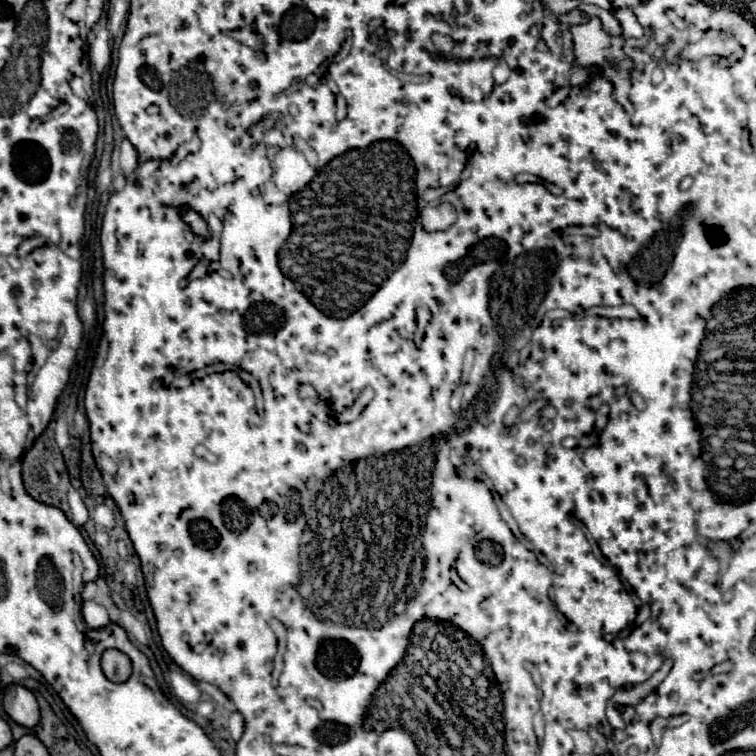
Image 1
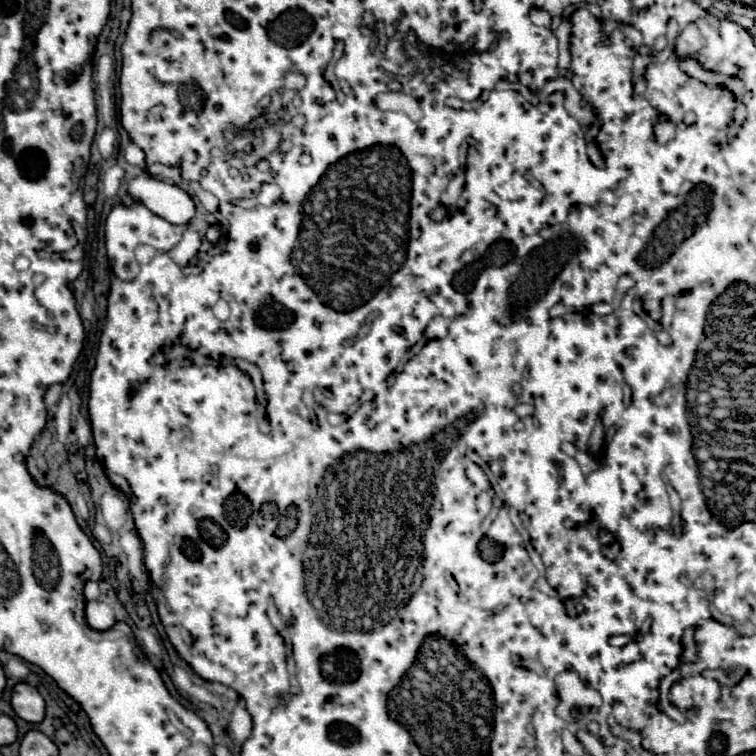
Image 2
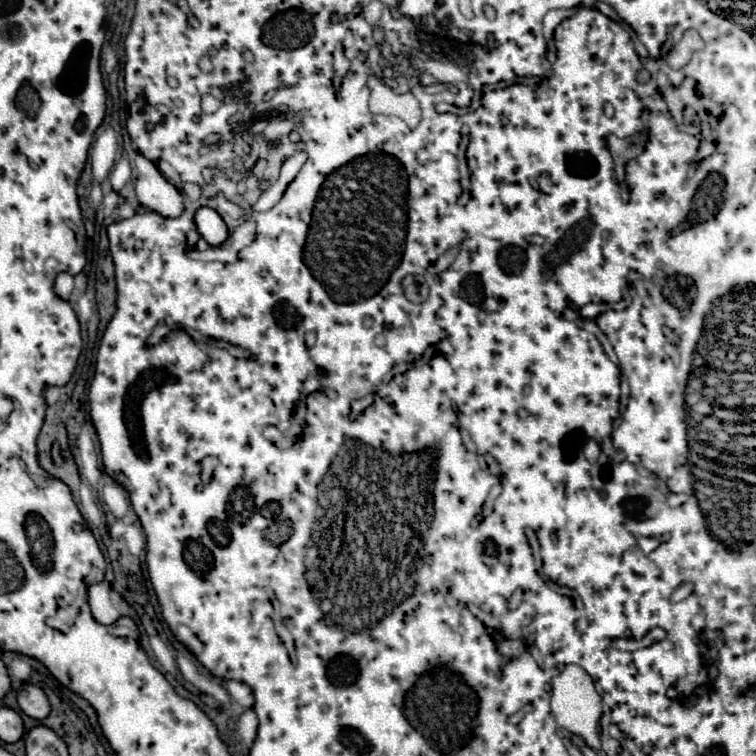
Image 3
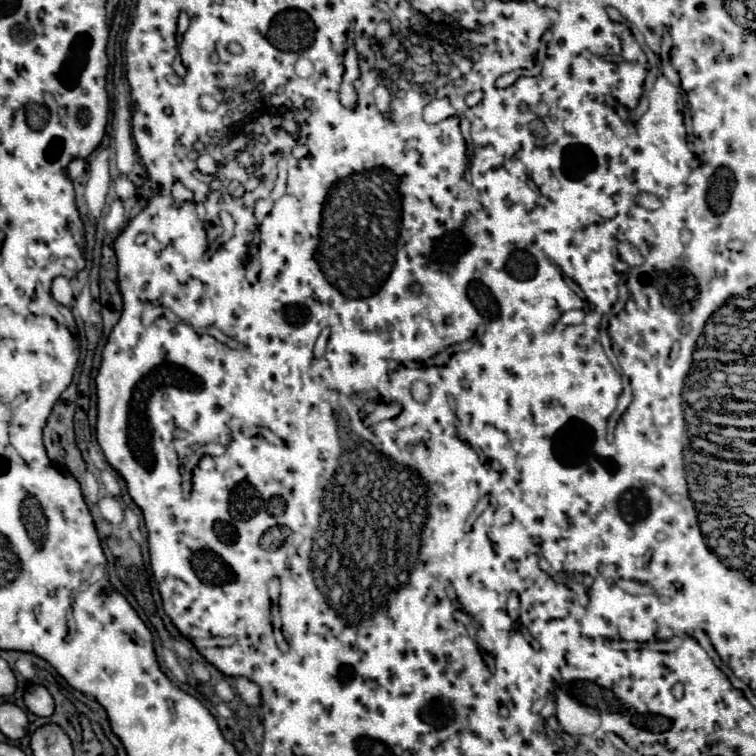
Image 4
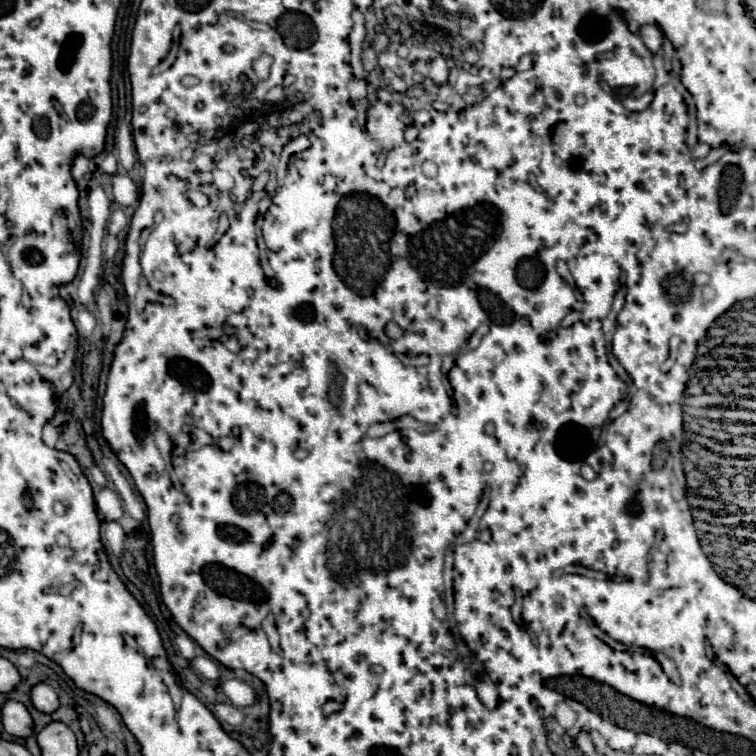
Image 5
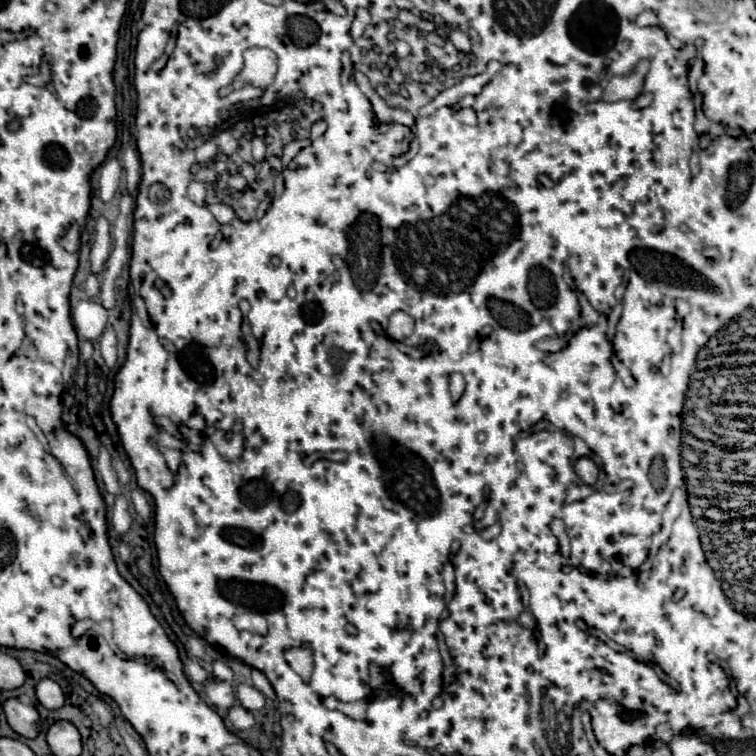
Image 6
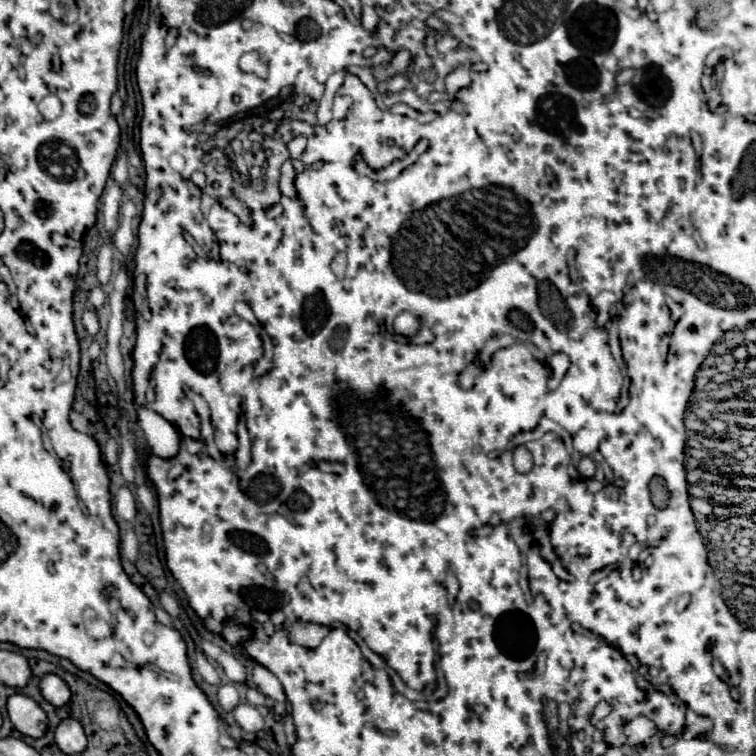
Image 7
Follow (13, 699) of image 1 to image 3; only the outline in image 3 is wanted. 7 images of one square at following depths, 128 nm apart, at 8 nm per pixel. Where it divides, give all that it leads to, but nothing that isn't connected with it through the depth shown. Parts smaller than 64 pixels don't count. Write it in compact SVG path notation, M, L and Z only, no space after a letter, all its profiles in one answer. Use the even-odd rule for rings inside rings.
M24 684L18 690L18 704L24 714L28 714L30 718L36 718L36 720L44 720L50 714L50 702L48 702L44 690L34 684Z

